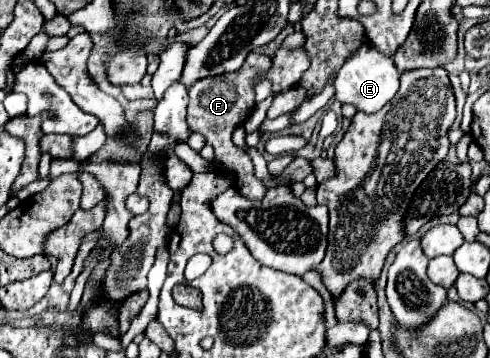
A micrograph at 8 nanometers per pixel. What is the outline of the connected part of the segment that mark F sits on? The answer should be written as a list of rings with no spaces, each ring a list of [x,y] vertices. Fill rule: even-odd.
[[[251,52],[237,72],[227,72],[227,74],[219,74],[219,76],[201,78],[189,88],[189,108],[187,108],[189,130],[199,132],[199,134],[205,136],[207,144],[211,144],[217,152],[217,164],[219,166],[229,166],[229,170],[237,172],[237,178],[239,178],[237,188],[247,198],[253,198],[253,200],[263,198],[267,188],[263,186],[261,180],[255,178],[251,158],[245,152],[239,152],[239,148],[231,142],[231,134],[255,110],[255,78],[265,74],[271,68],[271,62],[273,62],[271,56]]]

